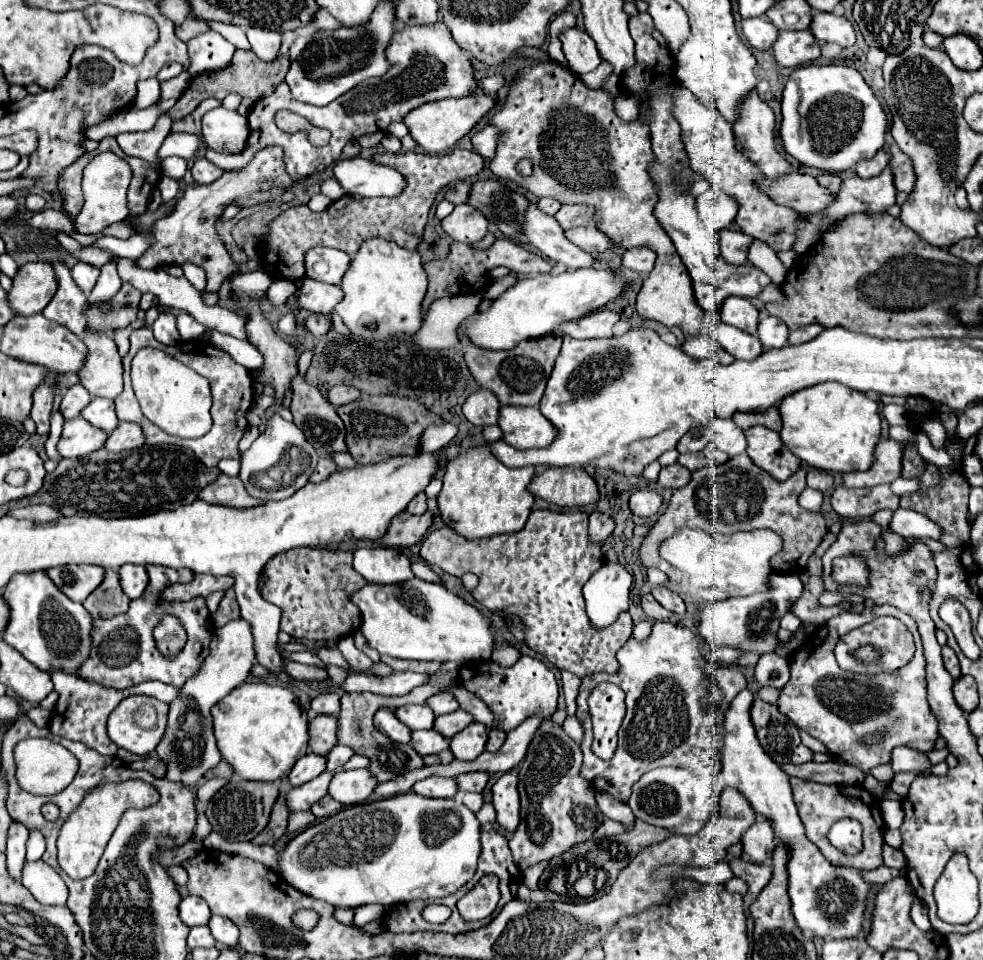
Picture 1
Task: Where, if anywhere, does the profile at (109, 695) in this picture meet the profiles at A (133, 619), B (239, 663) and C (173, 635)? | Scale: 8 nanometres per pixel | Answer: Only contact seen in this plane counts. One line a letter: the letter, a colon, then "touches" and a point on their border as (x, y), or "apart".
A: touches (99, 683)
B: touches (175, 696)
C: apart

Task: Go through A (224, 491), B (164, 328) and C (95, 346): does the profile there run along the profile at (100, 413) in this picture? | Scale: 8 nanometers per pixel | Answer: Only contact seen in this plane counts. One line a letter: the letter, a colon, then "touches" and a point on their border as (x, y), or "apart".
A: apart
B: apart
C: touches (104, 397)

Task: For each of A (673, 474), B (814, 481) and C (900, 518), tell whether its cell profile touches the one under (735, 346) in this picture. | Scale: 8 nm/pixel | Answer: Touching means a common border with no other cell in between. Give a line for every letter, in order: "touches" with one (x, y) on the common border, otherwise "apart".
A: apart
B: apart
C: apart

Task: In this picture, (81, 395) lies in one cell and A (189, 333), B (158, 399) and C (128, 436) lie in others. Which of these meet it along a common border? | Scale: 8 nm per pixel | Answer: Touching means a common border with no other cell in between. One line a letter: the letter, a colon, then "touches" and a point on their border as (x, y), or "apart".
A: apart
B: apart
C: apart

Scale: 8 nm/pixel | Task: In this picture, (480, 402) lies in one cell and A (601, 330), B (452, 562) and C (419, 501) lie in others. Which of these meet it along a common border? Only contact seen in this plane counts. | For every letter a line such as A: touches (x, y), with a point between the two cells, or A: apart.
A: apart
B: apart
C: apart

